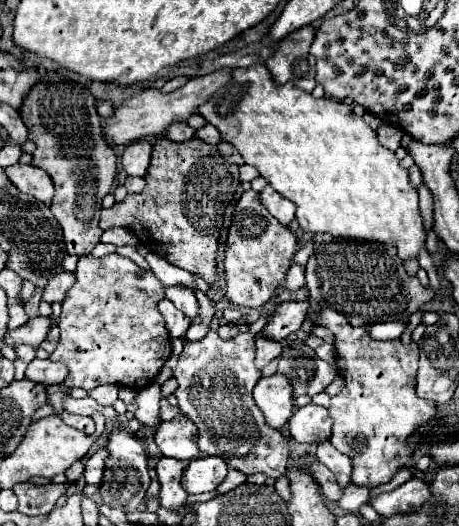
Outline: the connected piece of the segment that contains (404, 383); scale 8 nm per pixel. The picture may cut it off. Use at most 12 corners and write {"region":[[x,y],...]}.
{"region":[[333,309],[343,391],[335,449],[353,485],[389,483],[437,413],[415,393],[419,349],[373,341]]}

